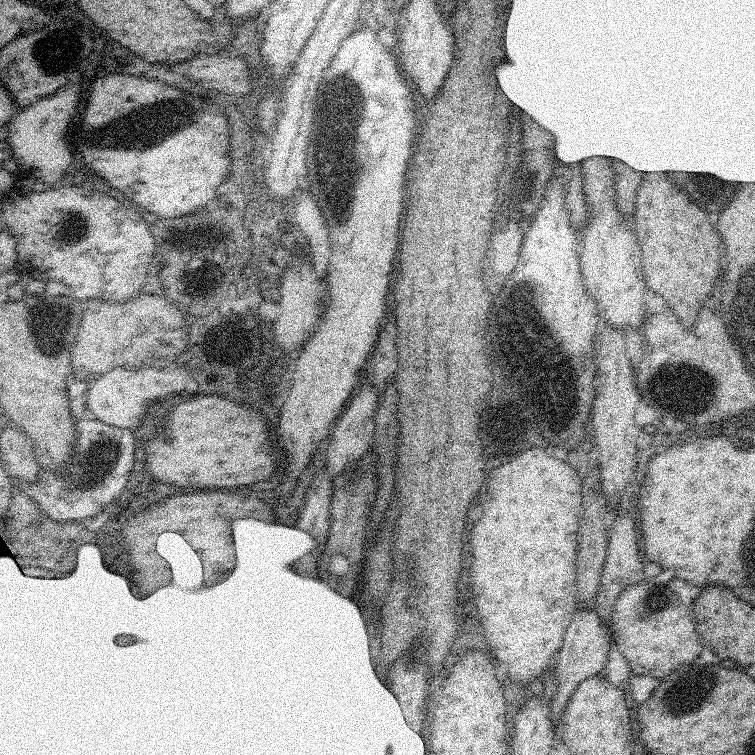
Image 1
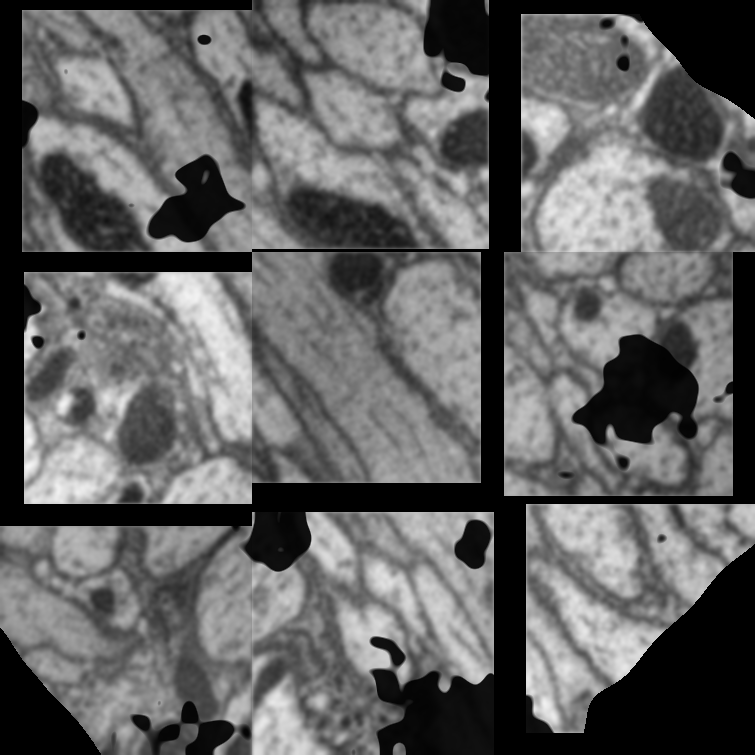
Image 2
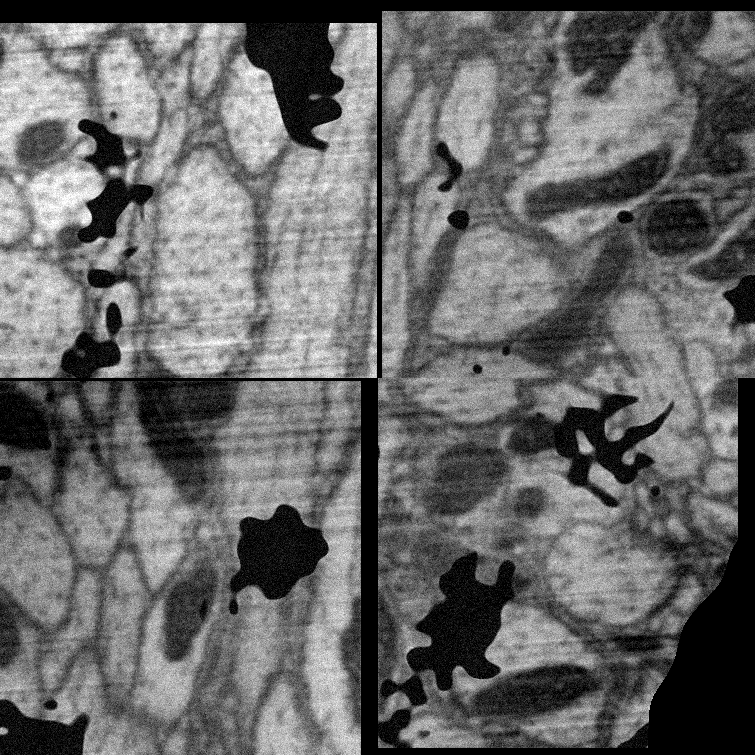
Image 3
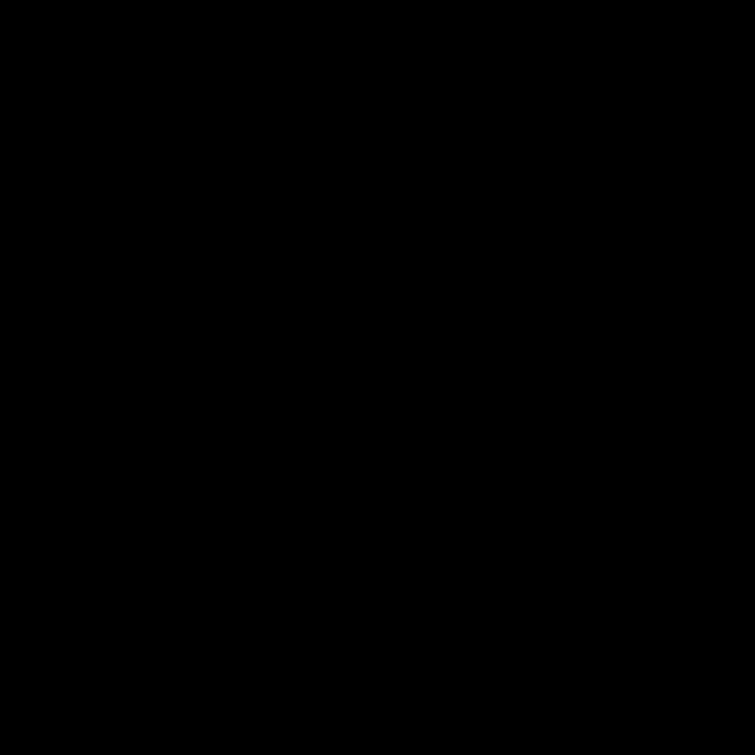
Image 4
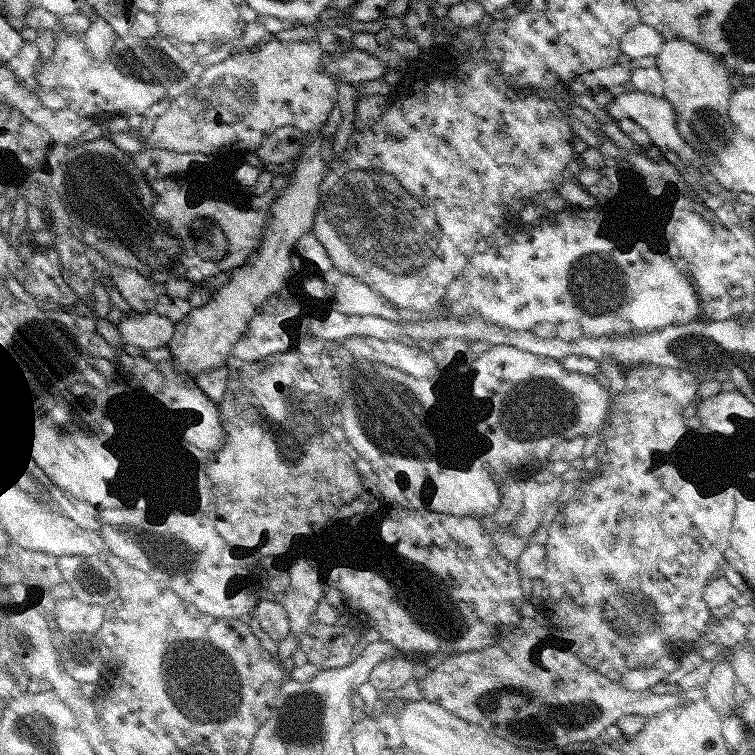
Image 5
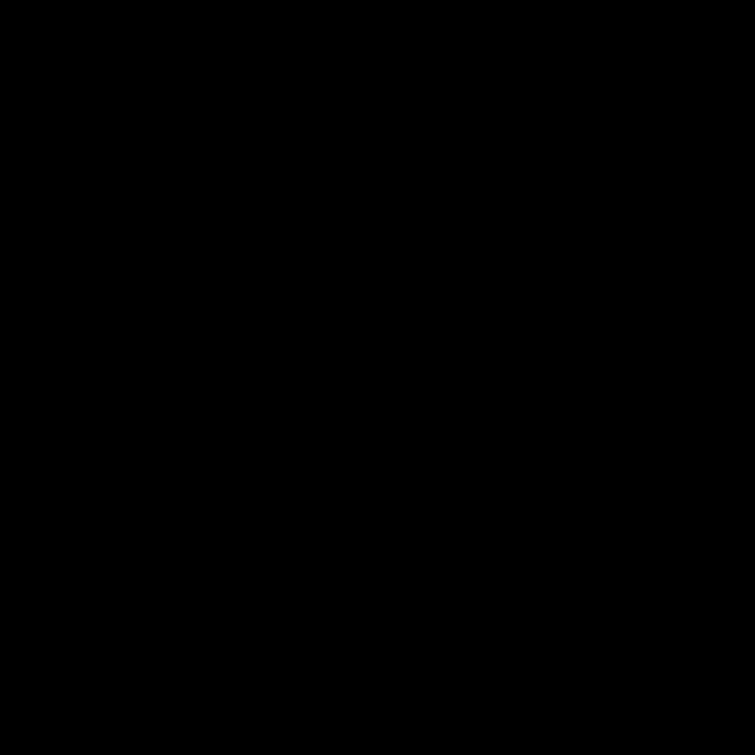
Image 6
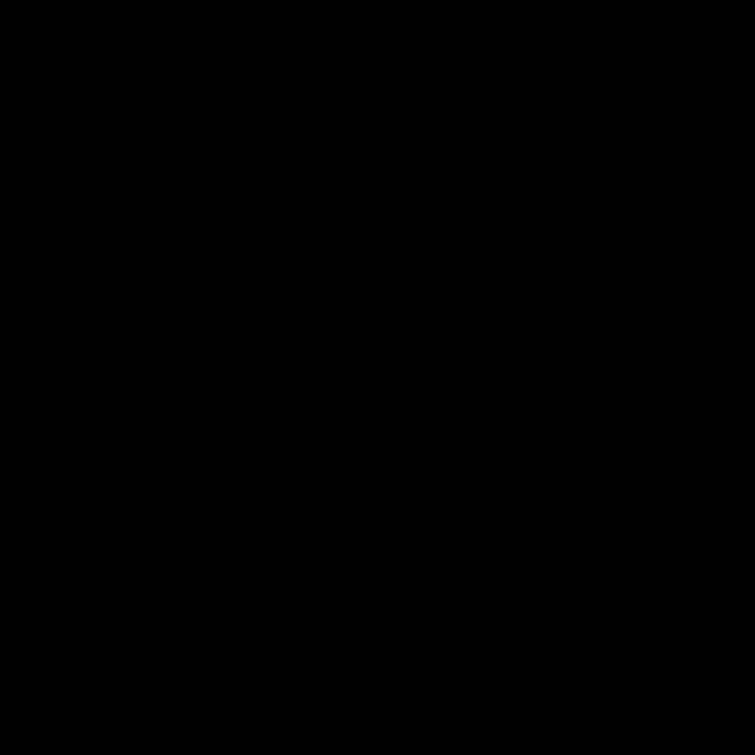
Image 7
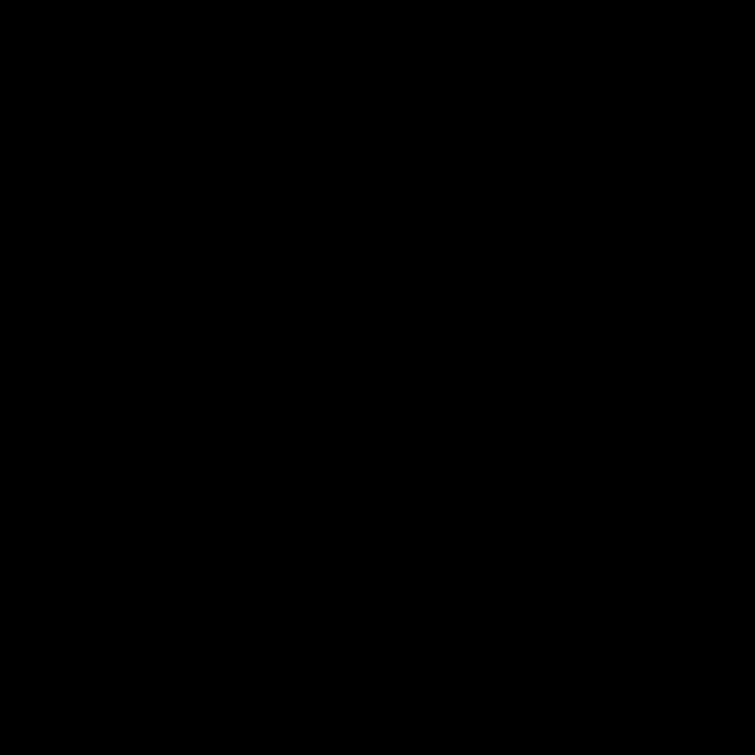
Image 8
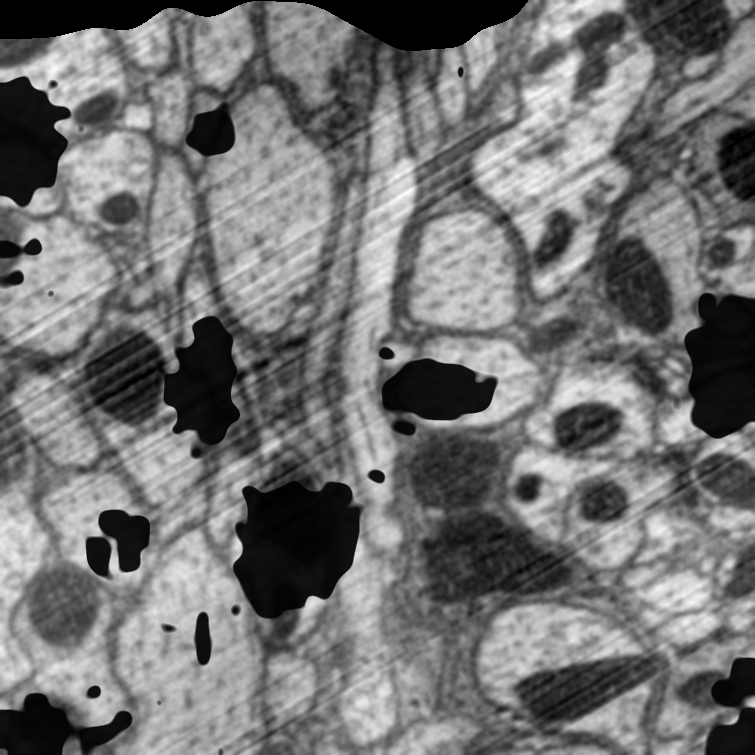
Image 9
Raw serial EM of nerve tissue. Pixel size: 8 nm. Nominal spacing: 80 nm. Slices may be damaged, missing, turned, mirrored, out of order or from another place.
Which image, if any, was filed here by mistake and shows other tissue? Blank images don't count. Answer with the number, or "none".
5

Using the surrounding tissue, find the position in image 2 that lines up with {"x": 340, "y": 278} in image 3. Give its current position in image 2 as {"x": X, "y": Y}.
{"x": 366, "y": 451}

